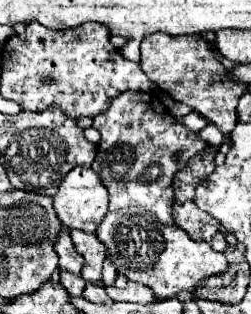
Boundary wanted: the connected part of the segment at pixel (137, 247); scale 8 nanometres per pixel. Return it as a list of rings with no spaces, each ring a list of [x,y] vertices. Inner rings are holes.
[[[139,208],[107,212],[95,234],[107,248],[117,274],[149,286],[157,298],[173,298],[181,290],[193,292],[201,280],[227,268],[225,254],[215,252],[209,242],[193,242],[181,228],[165,226],[151,212]]]

